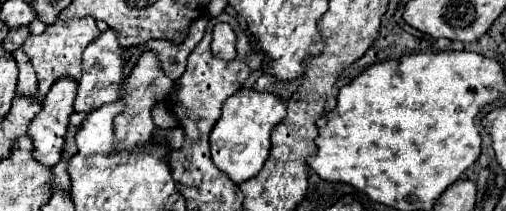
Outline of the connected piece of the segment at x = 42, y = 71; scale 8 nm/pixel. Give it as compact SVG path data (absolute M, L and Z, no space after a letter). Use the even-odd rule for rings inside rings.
M85 19L85 21L57 21L57 25L49 25L45 29L45 33L33 37L29 35L23 51L27 53L31 65L37 71L37 79L39 79L39 95L45 97L51 89L51 85L61 79L61 77L71 77L75 81L79 81L81 77L81 51L85 51L85 47L89 43L93 43L99 37L99 29L95 25L93 19Z

